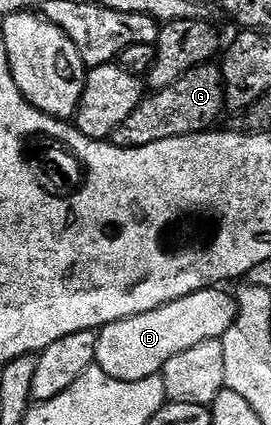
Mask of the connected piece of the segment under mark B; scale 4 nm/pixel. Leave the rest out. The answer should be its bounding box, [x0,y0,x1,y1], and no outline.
[95,289,239,382]

